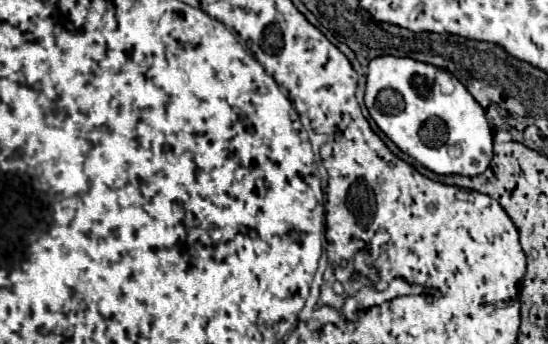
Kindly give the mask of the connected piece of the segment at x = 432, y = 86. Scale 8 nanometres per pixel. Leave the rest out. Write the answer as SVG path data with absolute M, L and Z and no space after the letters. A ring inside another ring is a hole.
M376 57L368 65L368 81L366 81L366 95L364 103L372 117L372 121L392 139L392 143L410 155L412 159L420 161L426 169L438 173L438 175L464 175L474 177L488 169L492 161L492 127L482 111L478 107L476 99L466 91L466 87L456 79L456 93L444 95L438 81L436 81L438 69L408 57ZM432 117L432 125L422 125L426 119Z

